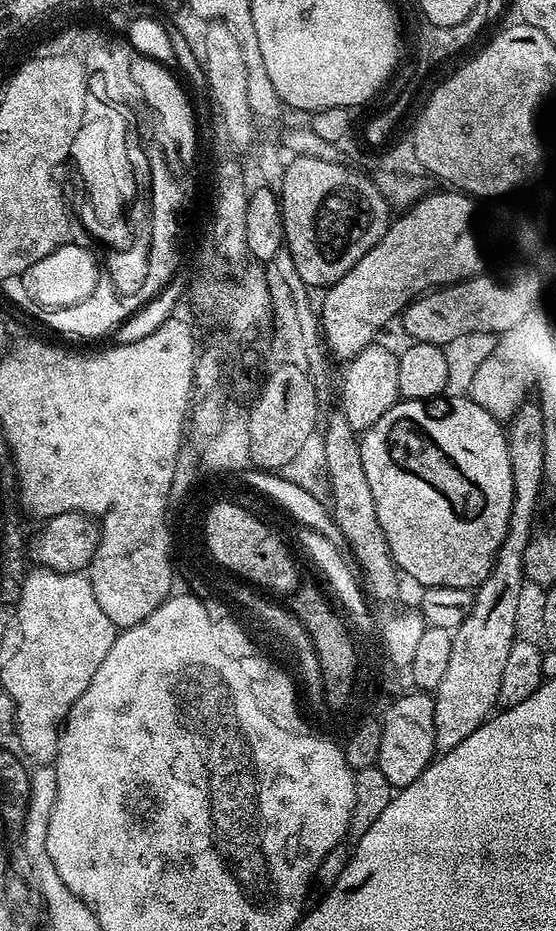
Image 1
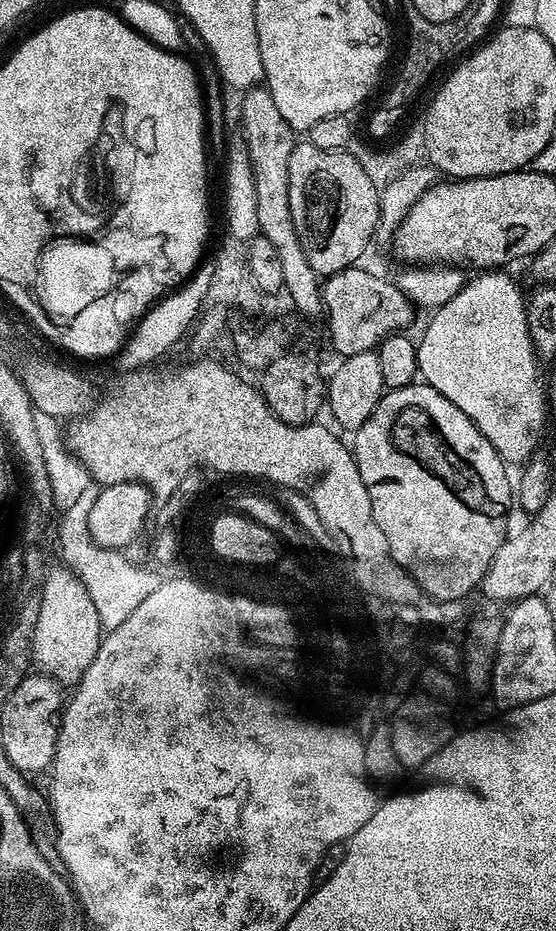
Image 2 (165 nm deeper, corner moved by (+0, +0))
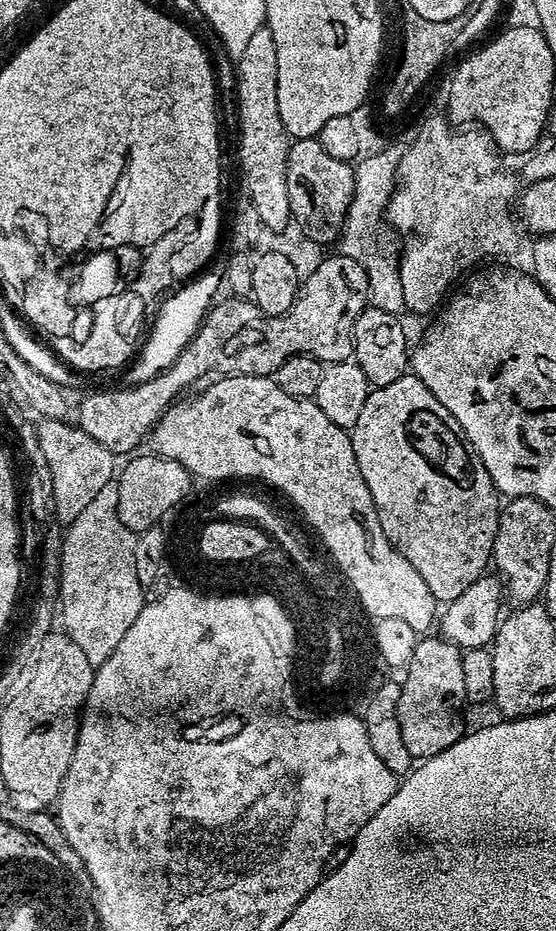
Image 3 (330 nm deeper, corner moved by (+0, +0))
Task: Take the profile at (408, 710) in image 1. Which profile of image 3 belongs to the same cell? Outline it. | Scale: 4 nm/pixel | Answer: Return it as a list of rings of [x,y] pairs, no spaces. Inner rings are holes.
[[[436,634],[417,639],[412,660],[402,676],[396,711],[402,726],[402,742],[406,742],[406,750],[410,750],[417,761],[423,762],[442,754],[442,750],[450,750],[454,742],[466,735],[464,712],[460,709],[468,699],[463,673],[464,657],[460,648]]]

